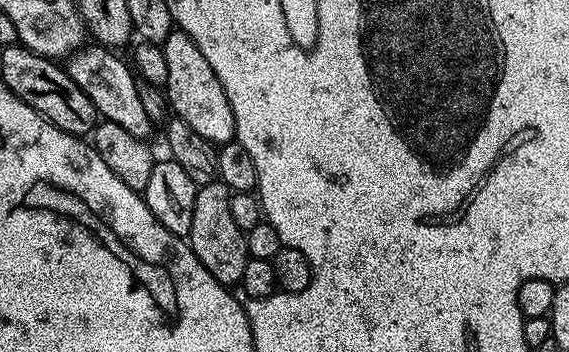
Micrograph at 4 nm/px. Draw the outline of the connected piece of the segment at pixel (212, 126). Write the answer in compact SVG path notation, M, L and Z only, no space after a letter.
M178 28L171 31L162 48L165 65L169 67L165 95L174 117L211 143L232 141L236 137L233 108L229 104L229 96L225 96L225 88L221 88L221 80L217 80L217 72L213 72L213 68L209 68L209 60L201 56L201 48L197 48L191 37Z

